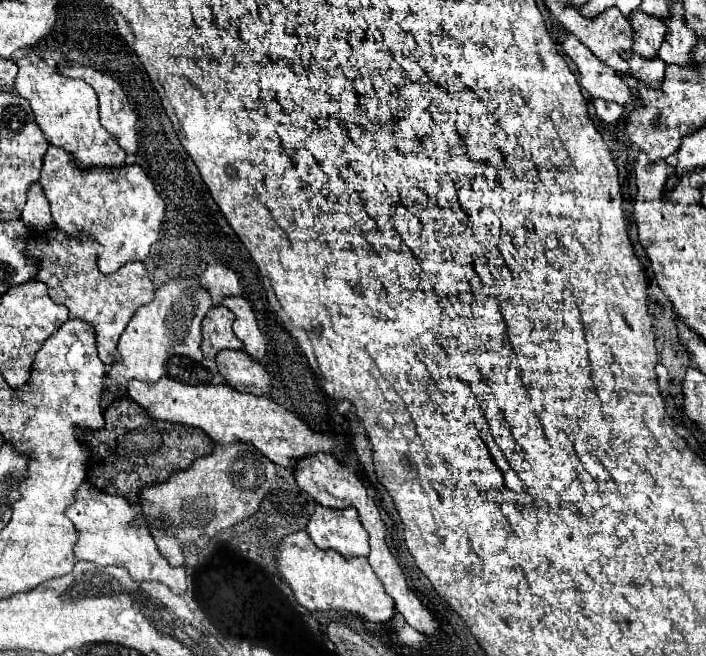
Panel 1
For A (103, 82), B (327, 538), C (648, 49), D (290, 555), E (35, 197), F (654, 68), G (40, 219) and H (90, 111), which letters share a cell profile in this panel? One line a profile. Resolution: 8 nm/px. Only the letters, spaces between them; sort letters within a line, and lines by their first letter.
A
B
C
D
E G
F
H

